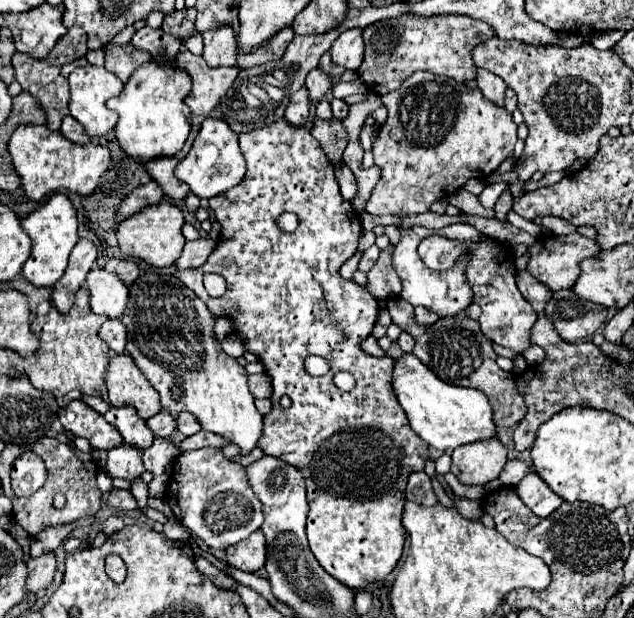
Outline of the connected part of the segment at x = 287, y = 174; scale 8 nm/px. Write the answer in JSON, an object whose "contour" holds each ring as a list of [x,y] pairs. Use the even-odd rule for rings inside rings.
{"contour":[[[280,118],[278,122],[270,124],[270,126],[262,126],[258,130],[252,130],[252,132],[246,132],[246,134],[240,134],[240,150],[246,158],[246,164],[248,164],[248,170],[246,170],[246,176],[244,180],[234,186],[232,190],[228,192],[222,192],[214,198],[210,198],[210,210],[214,212],[216,220],[222,224],[222,232],[220,232],[220,238],[218,238],[218,246],[216,250],[208,256],[208,260],[200,266],[200,268],[188,268],[188,270],[182,270],[182,272],[176,272],[176,276],[190,288],[194,290],[204,302],[206,306],[210,308],[210,312],[220,318],[220,316],[228,316],[232,322],[234,322],[234,328],[236,332],[240,332],[244,338],[246,338],[246,346],[252,354],[258,354],[260,356],[260,362],[266,366],[266,372],[272,376],[272,412],[264,416],[264,430],[262,430],[262,436],[258,440],[258,446],[268,454],[268,456],[274,456],[274,458],[280,458],[292,466],[296,466],[300,470],[300,474],[304,476],[306,480],[306,490],[308,490],[308,502],[310,502],[310,512],[308,512],[308,522],[306,522],[306,534],[308,534],[308,544],[310,544],[310,550],[314,554],[314,558],[318,560],[318,564],[330,574],[334,576],[338,582],[342,582],[344,586],[348,588],[366,588],[374,582],[382,582],[396,566],[396,562],[400,560],[402,556],[402,548],[404,548],[404,538],[406,538],[406,530],[402,526],[402,510],[404,510],[404,488],[406,488],[406,478],[410,472],[416,472],[416,470],[424,470],[424,462],[428,460],[428,446],[426,442],[422,442],[422,438],[418,438],[418,434],[414,434],[414,430],[410,430],[410,426],[406,426],[406,414],[402,414],[402,408],[398,406],[394,394],[392,394],[392,388],[390,388],[390,378],[392,378],[392,366],[394,366],[394,360],[392,358],[374,358],[374,356],[368,356],[362,352],[360,348],[360,342],[370,336],[374,324],[376,324],[376,318],[378,318],[378,300],[374,296],[370,296],[362,286],[358,286],[354,280],[342,280],[338,276],[338,268],[356,252],[358,248],[358,240],[360,240],[360,234],[362,234],[362,222],[360,222],[360,214],[354,212],[352,204],[346,202],[342,196],[340,196],[340,188],[338,188],[338,182],[334,178],[334,166],[330,164],[330,160],[326,158],[324,150],[320,148],[318,140],[312,138],[310,130],[308,128],[294,128],[290,126],[284,118]],[[282,212],[294,212],[298,214],[300,218],[300,226],[296,232],[292,234],[286,234],[286,232],[280,232],[278,226],[276,226],[276,218],[282,214]],[[206,272],[216,272],[220,276],[226,278],[226,294],[220,296],[220,298],[212,298],[206,294],[204,286],[202,286],[202,276]],[[310,354],[316,354],[316,356],[322,356],[330,362],[330,372],[320,376],[320,378],[314,378],[310,376],[306,370],[304,370],[304,356],[310,356]],[[340,370],[346,370],[346,372],[352,372],[354,378],[356,378],[356,386],[352,392],[344,392],[340,388],[334,386],[332,378],[336,372]],[[282,396],[288,396],[292,400],[290,408],[282,408],[280,406],[280,398]]]}

